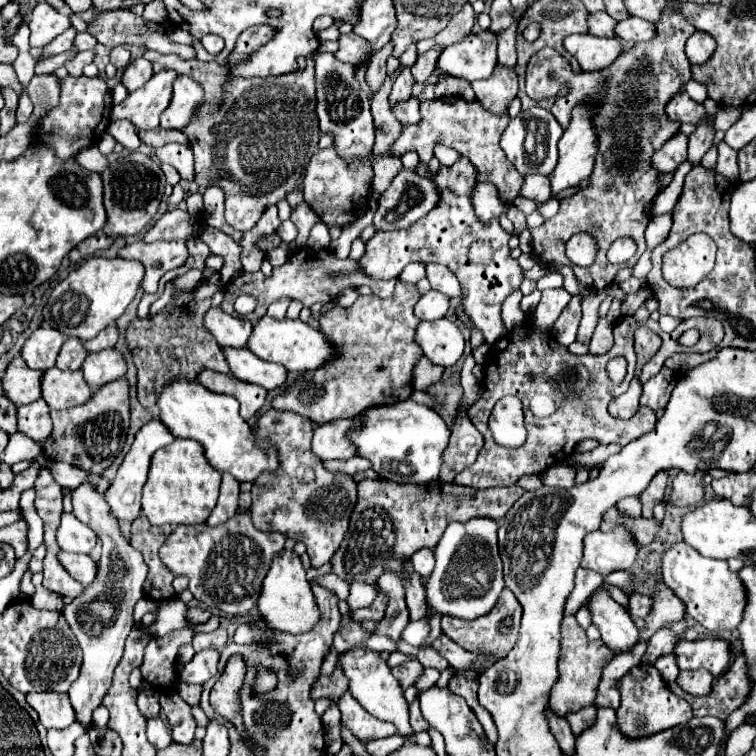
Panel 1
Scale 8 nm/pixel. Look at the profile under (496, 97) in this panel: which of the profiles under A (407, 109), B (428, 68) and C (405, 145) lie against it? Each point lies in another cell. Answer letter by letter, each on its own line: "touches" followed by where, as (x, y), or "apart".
A: apart
B: apart
C: touches (488, 110)

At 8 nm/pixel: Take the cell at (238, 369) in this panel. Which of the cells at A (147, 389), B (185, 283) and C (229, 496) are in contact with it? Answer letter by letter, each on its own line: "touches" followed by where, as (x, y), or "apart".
A: touches (226, 360)
B: apart
C: apart

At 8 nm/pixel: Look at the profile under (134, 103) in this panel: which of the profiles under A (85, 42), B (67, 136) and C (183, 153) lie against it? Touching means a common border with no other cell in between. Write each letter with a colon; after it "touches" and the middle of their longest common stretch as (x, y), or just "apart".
A: apart
B: touches (110, 113)
C: apart

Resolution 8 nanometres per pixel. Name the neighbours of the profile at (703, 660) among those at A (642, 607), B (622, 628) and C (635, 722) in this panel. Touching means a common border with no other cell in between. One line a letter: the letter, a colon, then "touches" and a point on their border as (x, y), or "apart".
A: apart
B: apart
C: apart

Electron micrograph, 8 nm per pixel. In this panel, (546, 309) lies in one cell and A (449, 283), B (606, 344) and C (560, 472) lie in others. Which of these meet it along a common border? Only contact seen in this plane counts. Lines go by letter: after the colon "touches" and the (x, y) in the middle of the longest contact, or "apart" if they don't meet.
A: apart
B: apart
C: apart

